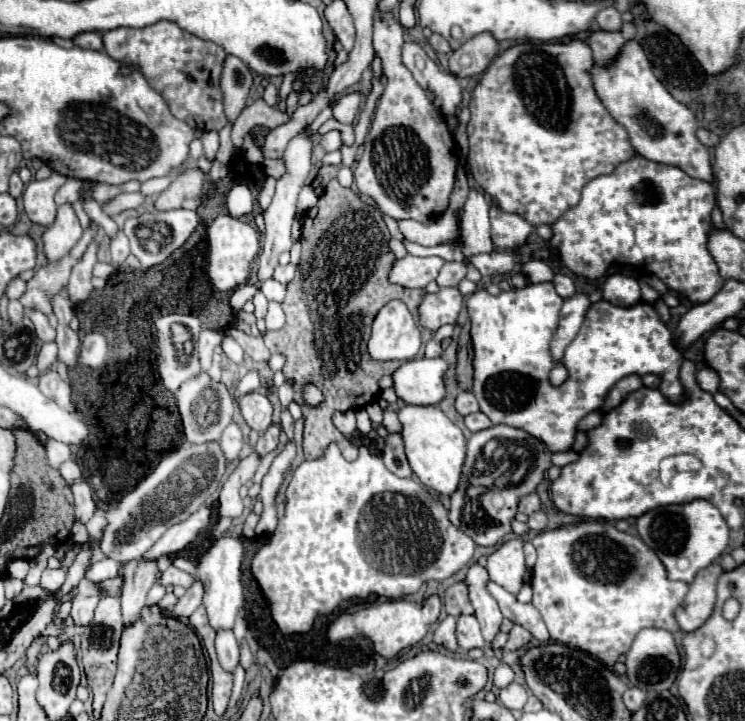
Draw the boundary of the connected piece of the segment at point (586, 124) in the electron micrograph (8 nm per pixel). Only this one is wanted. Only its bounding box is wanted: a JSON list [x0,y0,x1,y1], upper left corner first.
[468,39,636,227]

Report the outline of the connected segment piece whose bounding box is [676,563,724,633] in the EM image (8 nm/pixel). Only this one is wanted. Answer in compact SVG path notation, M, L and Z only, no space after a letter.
M712 563L706 567L706 571L698 573L698 579L694 579L694 583L690 583L690 591L682 607L676 611L676 619L682 631L696 631L712 615L716 603L716 581L722 573L724 569L718 563Z

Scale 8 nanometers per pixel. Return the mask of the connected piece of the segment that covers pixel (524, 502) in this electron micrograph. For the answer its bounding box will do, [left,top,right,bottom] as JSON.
[518,493,542,515]

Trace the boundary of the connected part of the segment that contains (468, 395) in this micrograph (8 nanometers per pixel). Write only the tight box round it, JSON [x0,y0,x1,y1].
[456,391,480,415]

